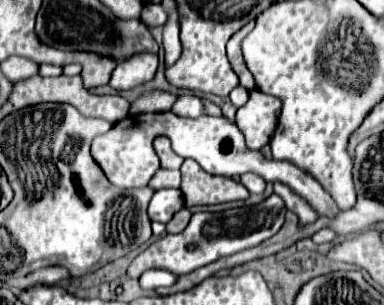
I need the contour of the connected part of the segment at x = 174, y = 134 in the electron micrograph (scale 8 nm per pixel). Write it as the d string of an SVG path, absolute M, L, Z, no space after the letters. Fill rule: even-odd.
M161 112L161 114L139 114L129 116L123 122L117 122L107 134L101 134L91 144L91 156L99 162L101 170L105 172L107 180L111 180L117 188L143 188L147 186L149 178L157 172L157 154L153 150L153 140L157 136L167 136L171 140L173 150L181 158L193 158L205 172L213 176L241 176L245 172L255 172L267 182L283 182L293 188L299 196L303 196L319 216L335 216L339 212L337 204L331 196L315 182L309 174L293 166L291 162L277 162L267 160L259 150L251 150L245 146L243 134L239 132L237 124L227 120L225 116L199 116L199 118L185 118L177 116L175 112Z

